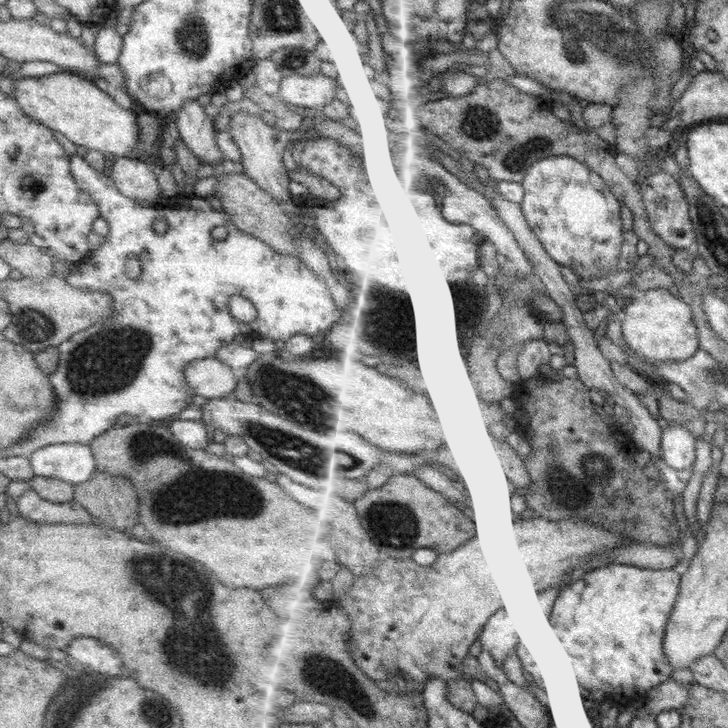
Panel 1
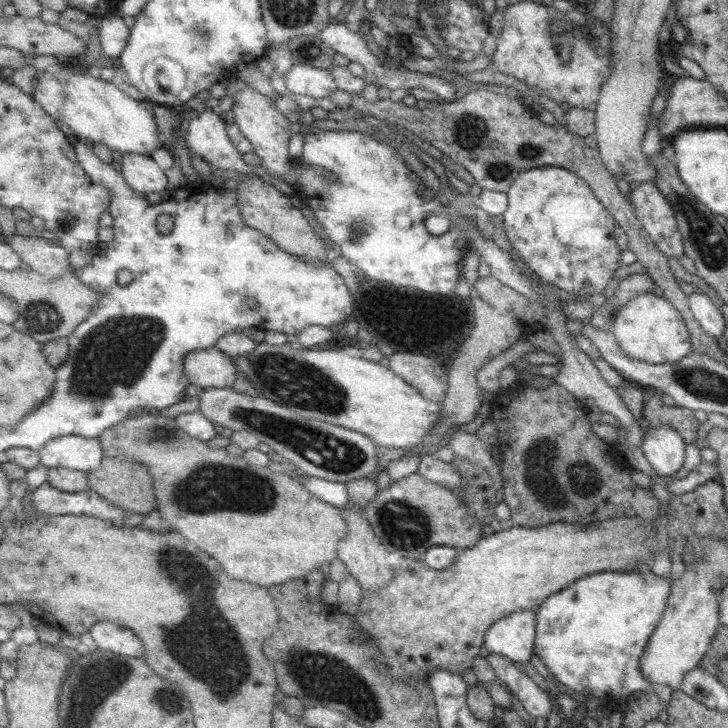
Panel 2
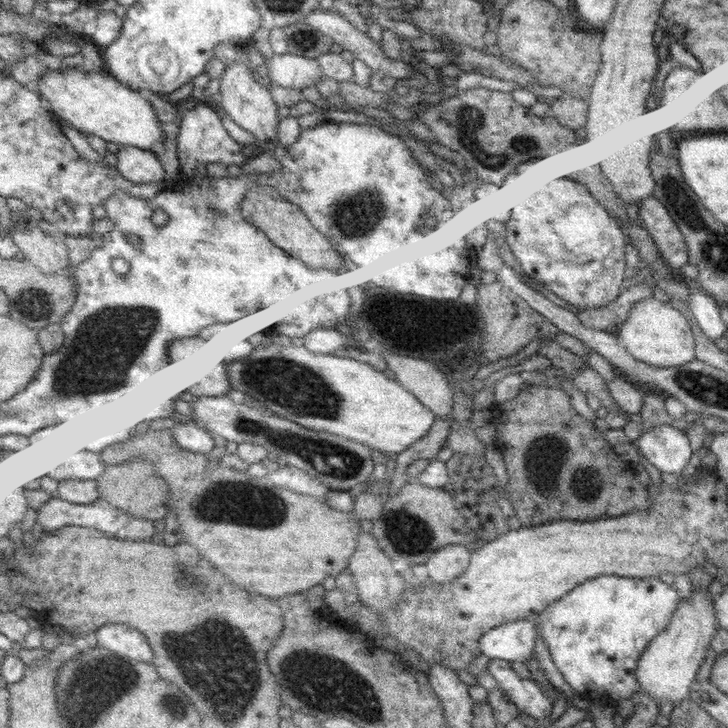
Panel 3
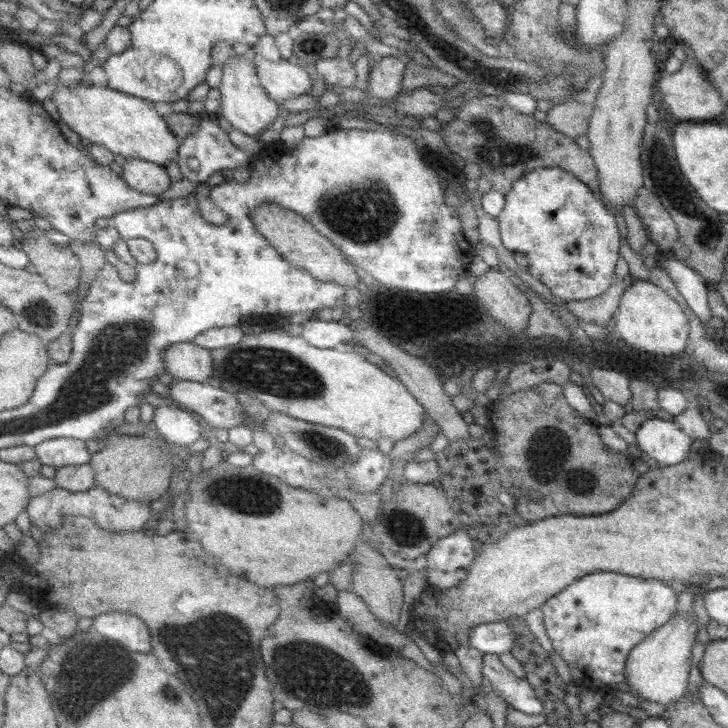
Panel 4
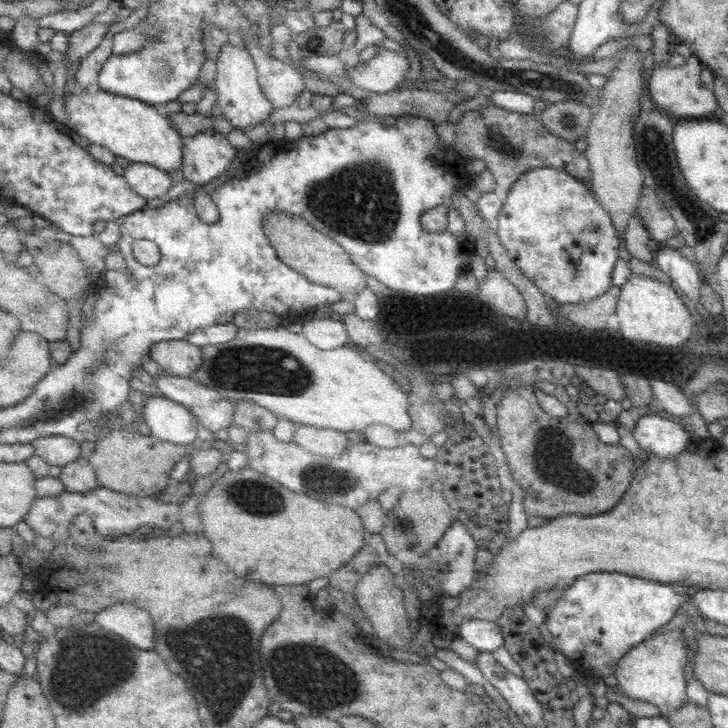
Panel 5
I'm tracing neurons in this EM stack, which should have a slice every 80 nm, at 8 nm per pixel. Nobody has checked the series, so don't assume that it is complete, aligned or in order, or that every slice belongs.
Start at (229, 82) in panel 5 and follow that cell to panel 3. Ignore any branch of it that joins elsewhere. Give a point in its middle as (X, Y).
(246, 99)

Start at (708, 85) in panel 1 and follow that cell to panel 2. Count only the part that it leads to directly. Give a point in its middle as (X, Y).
(691, 102)

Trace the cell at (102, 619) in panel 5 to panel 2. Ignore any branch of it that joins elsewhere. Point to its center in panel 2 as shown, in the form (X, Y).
(112, 636)

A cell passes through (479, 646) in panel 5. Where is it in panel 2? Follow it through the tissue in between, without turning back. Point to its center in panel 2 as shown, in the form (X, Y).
(512, 637)

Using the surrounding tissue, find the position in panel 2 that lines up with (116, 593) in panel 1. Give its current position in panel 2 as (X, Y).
(131, 583)

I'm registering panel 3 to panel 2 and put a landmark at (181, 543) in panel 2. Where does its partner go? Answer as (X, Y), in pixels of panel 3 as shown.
(188, 554)

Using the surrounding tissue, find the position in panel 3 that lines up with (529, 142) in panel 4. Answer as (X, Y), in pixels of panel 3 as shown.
(525, 135)

